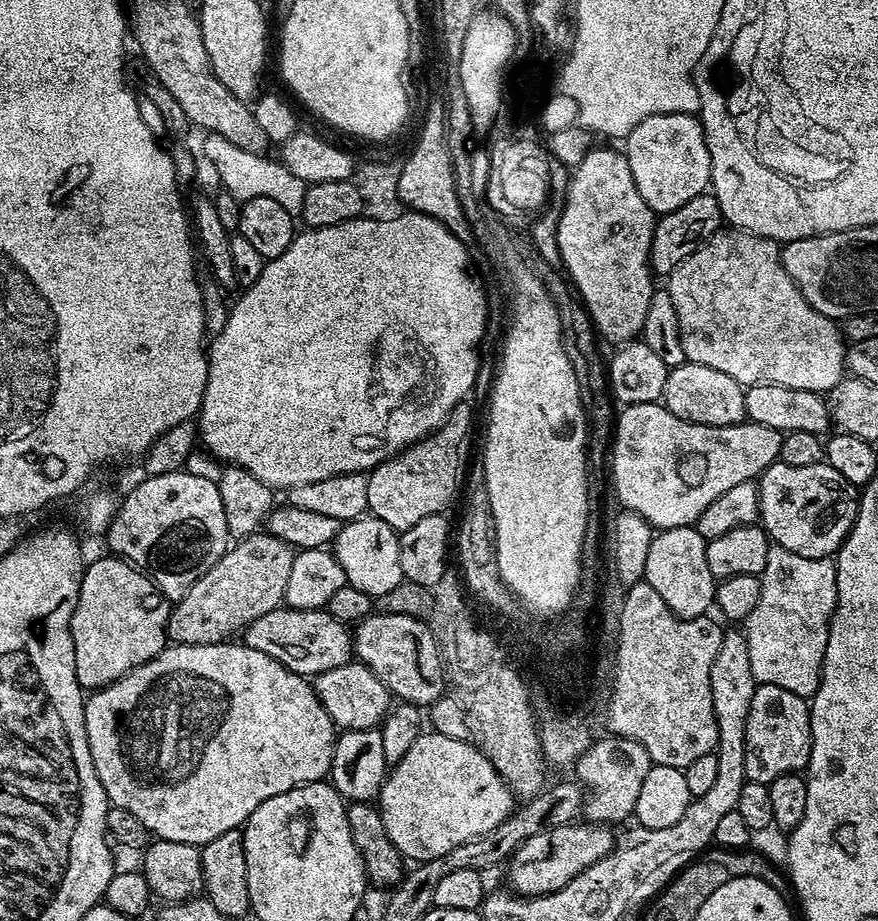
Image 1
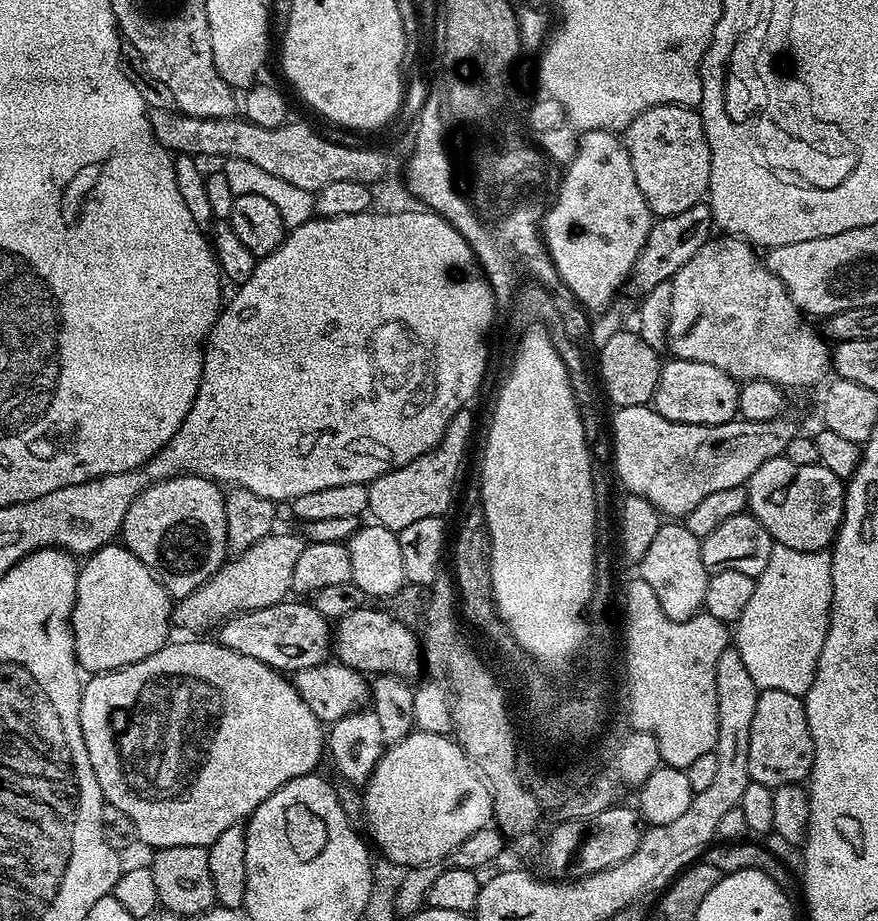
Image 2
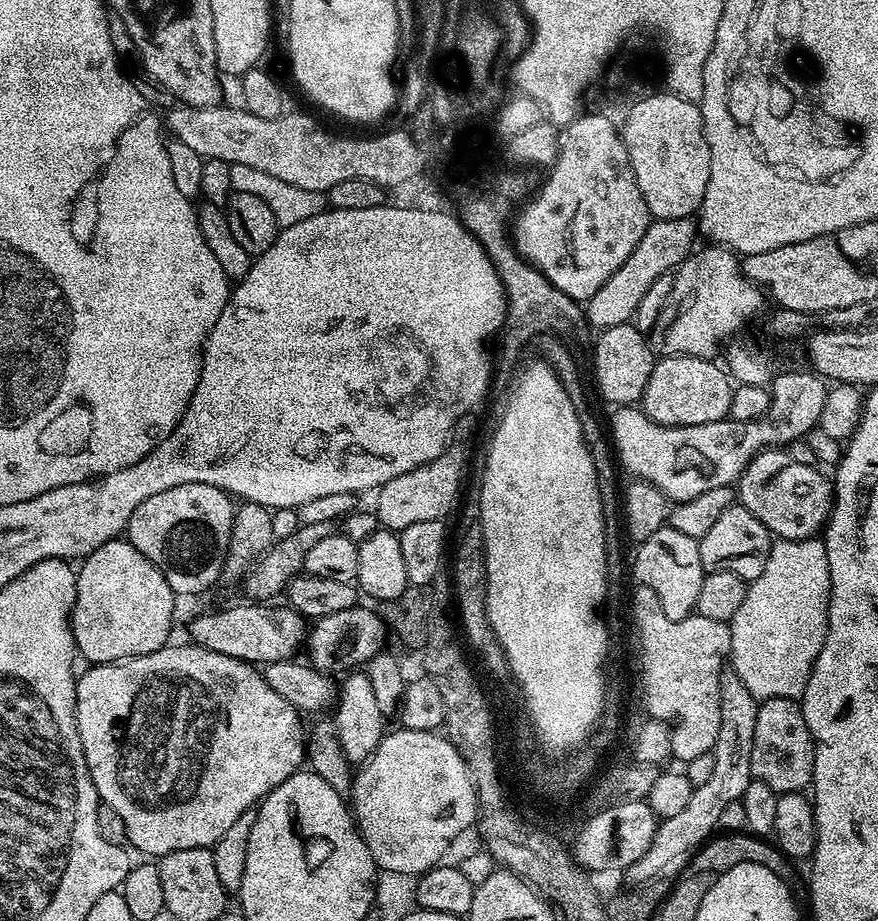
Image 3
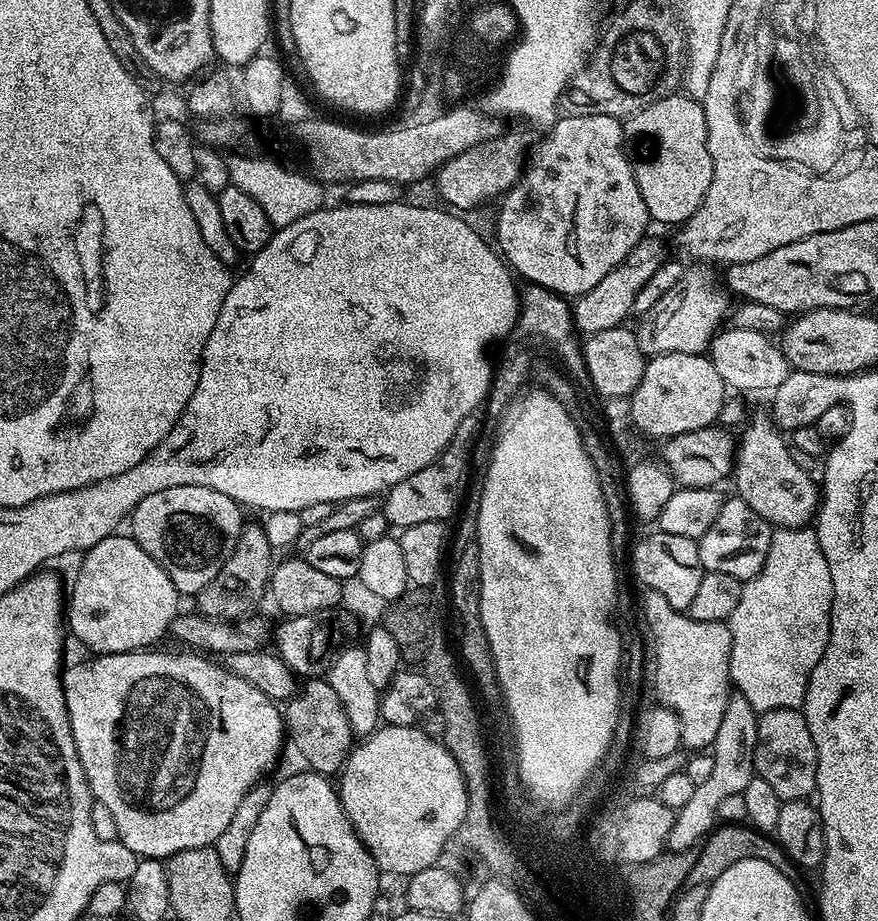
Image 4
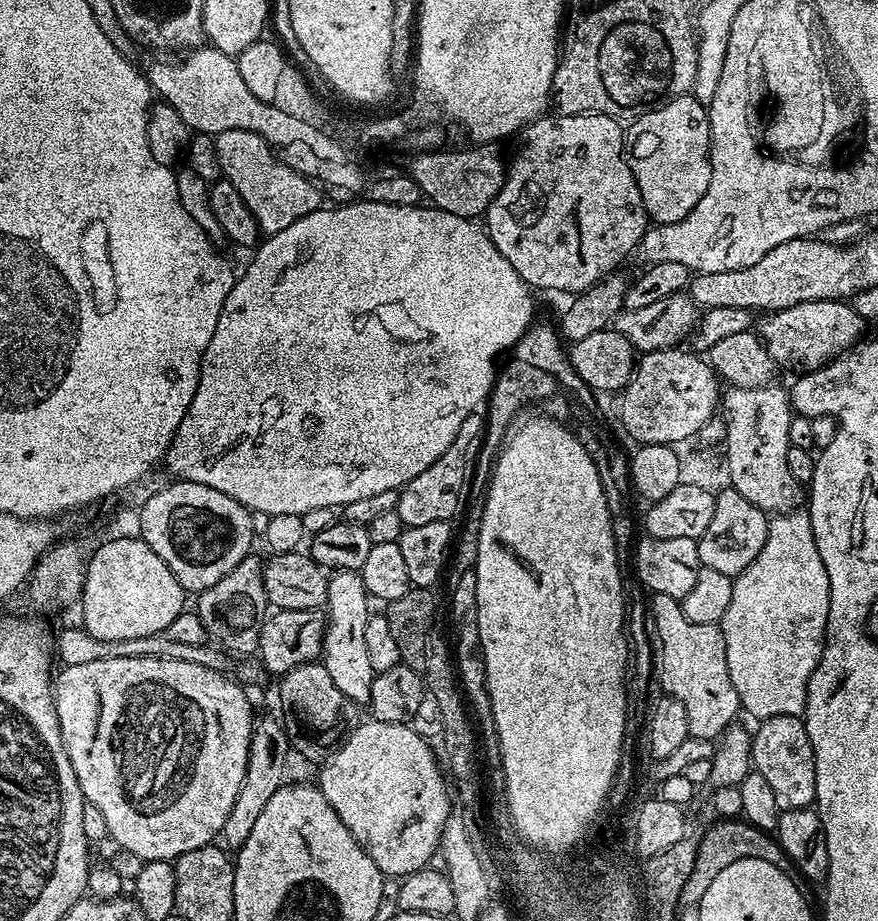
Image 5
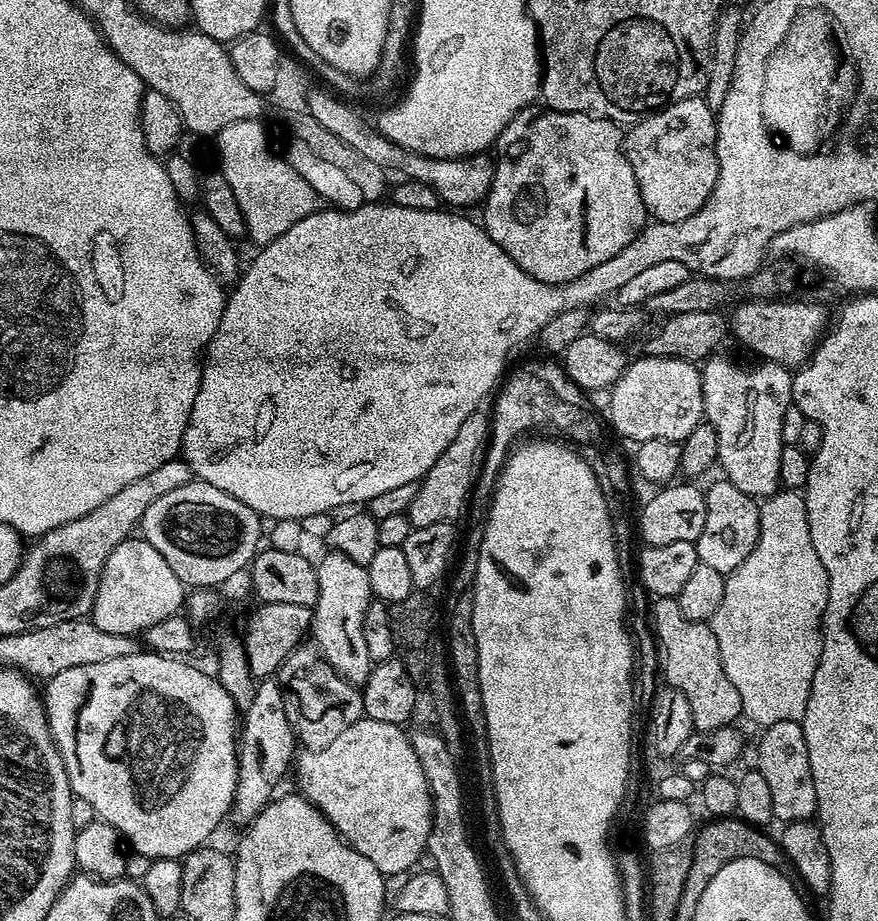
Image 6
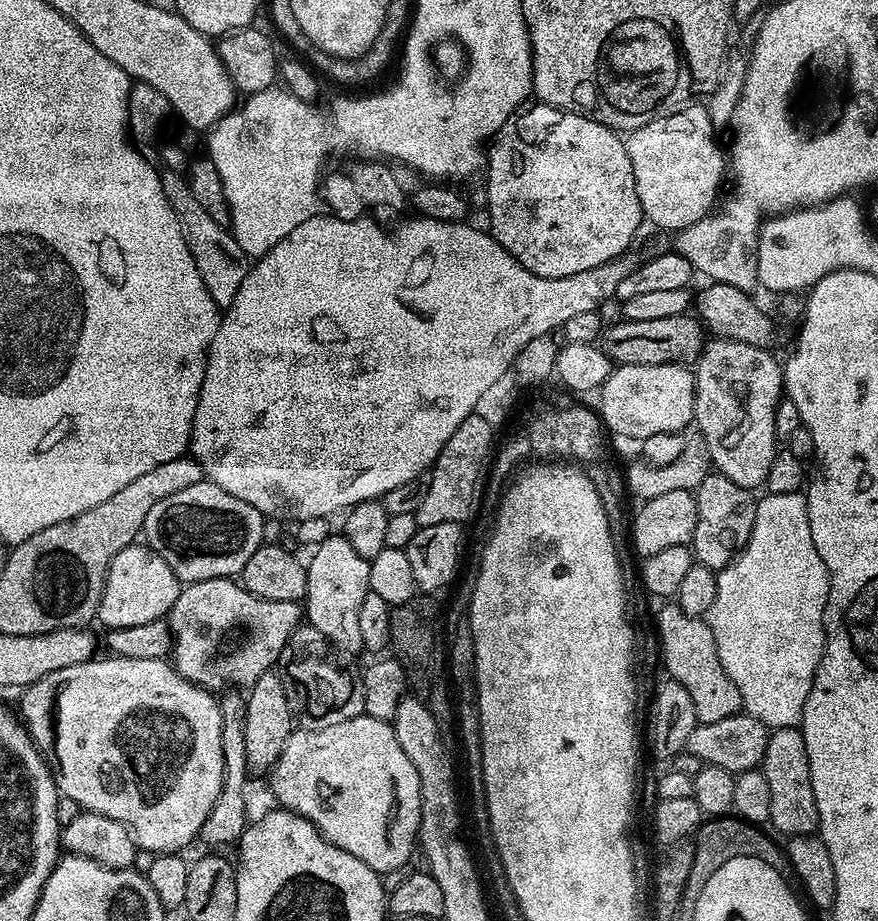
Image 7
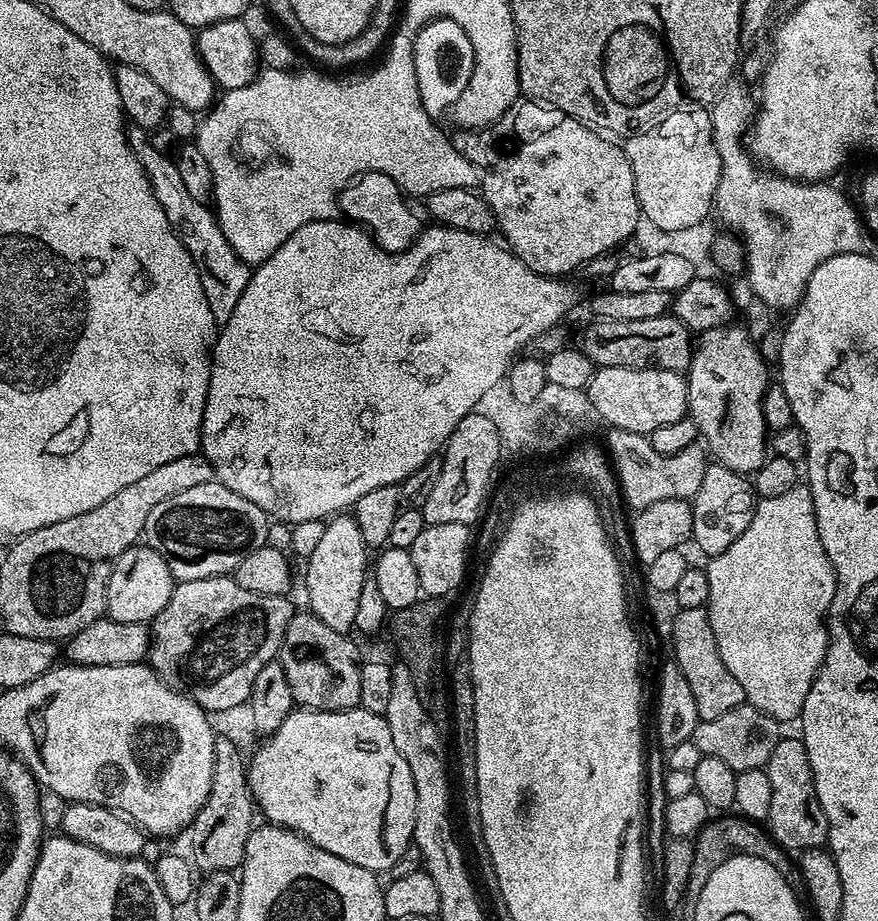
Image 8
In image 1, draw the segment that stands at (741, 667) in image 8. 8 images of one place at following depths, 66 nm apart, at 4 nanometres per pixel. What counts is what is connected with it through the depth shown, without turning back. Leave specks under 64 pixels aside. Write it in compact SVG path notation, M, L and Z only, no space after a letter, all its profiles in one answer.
M769 543L766 566L759 577L758 606L750 610L748 619L742 624L746 646L750 646L750 670L754 670L757 684L782 686L782 690L790 690L790 694L810 698L820 685L820 671L826 654L828 627L836 609L838 582L835 559L802 558L802 554L794 554L782 546Z

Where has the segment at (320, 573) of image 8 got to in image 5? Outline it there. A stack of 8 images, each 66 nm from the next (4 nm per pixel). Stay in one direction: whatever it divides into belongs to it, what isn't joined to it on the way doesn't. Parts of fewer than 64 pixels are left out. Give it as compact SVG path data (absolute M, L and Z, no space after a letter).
M333 571L328 578L328 602L324 626L322 663L330 674L330 682L357 705L367 705L374 675L370 654L366 650L366 622L370 615L370 597L359 572Z

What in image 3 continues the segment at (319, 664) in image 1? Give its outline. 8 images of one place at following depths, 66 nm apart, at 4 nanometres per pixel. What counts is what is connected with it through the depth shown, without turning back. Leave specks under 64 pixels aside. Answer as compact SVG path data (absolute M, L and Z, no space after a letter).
M245 602L236 604L233 608L224 608L221 612L204 612L196 616L189 626L188 632L191 643L206 650L214 650L214 654L226 654L230 658L246 660L253 666L273 664L279 660L291 660L297 655L296 651L303 649L306 644L306 620L299 612L294 611L291 606L284 608L271 608L268 602Z

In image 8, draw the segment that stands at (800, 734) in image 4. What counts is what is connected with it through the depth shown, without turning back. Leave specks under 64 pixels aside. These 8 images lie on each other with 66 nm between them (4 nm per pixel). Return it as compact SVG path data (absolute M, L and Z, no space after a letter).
M782 738L778 746L774 746L774 754L770 754L766 771L770 778L771 791L770 814L766 828L772 839L785 850L824 848L828 843L828 823L818 802L814 774L803 739Z

